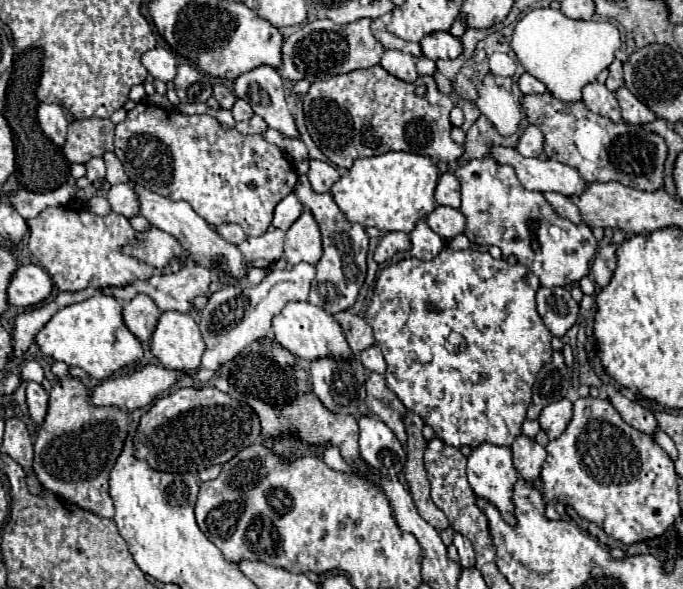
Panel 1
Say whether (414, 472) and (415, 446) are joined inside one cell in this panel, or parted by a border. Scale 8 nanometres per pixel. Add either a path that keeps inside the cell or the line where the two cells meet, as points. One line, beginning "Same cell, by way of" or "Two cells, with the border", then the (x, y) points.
Same cell, by way of (415, 459)

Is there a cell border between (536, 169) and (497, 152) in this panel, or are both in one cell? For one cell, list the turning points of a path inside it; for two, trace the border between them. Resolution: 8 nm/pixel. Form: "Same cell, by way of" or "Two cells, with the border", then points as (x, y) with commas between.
Same cell, by way of (517, 163)

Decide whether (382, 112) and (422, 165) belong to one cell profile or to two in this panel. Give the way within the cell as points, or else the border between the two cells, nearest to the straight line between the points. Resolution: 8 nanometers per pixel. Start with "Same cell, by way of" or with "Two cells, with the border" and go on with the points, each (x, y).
Two cells, with the border (343, 171), (349, 170), (357, 159), (376, 157), (391, 151), (406, 151), (427, 155), (427, 157), (431, 157), (432, 160), (436, 161)

